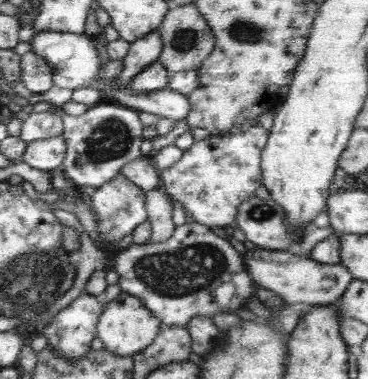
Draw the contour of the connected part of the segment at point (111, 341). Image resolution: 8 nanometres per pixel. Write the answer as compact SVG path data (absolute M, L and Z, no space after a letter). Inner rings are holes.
M121 292L117 298L103 303L103 311L96 323L96 336L104 350L119 357L131 357L153 341L159 324L160 321L139 298Z

